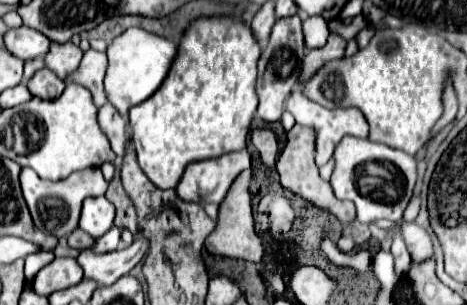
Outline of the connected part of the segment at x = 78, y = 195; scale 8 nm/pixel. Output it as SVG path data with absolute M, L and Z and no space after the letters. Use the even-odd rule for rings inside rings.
M24 167L22 173L20 173L20 183L22 183L24 199L28 203L32 219L34 219L34 225L40 231L44 231L48 235L54 235L58 239L68 237L78 227L82 201L86 197L92 197L92 195L104 195L106 189L108 189L108 183L102 177L100 169L84 169L84 171L78 171L76 175L70 175L68 179L64 179L60 183L48 183L48 181L40 179L36 175L36 171Z

